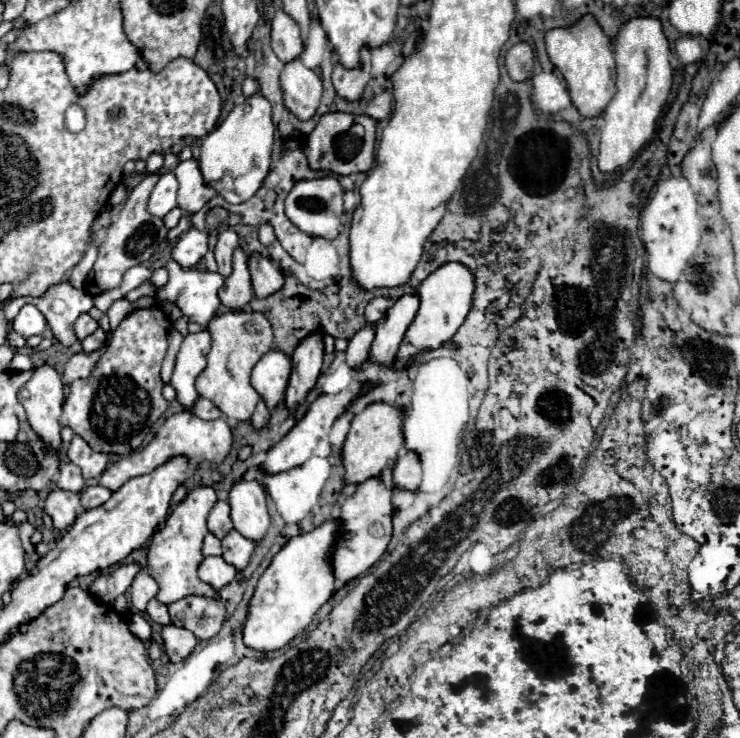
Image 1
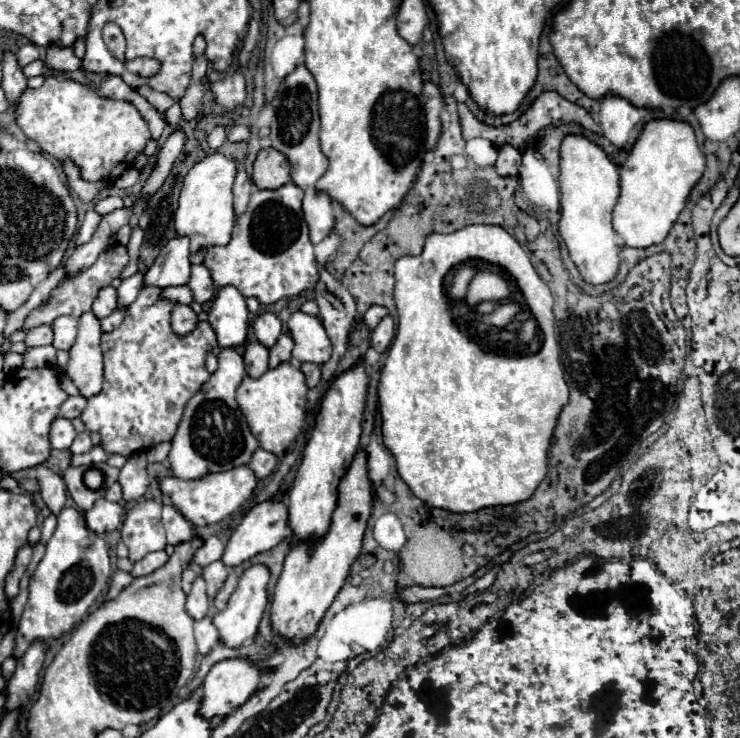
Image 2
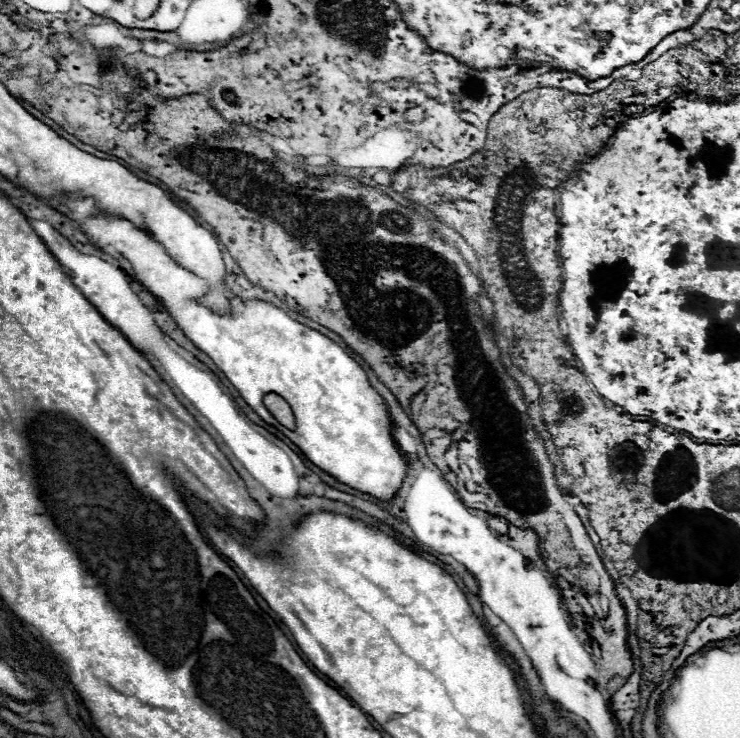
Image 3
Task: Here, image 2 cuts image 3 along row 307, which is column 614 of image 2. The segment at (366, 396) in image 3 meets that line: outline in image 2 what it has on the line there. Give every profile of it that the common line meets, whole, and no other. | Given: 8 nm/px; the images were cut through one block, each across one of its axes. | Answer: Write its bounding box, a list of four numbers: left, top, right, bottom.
[558,134,622,284]

